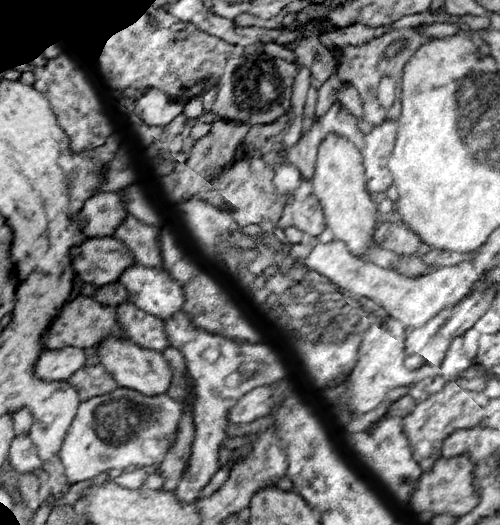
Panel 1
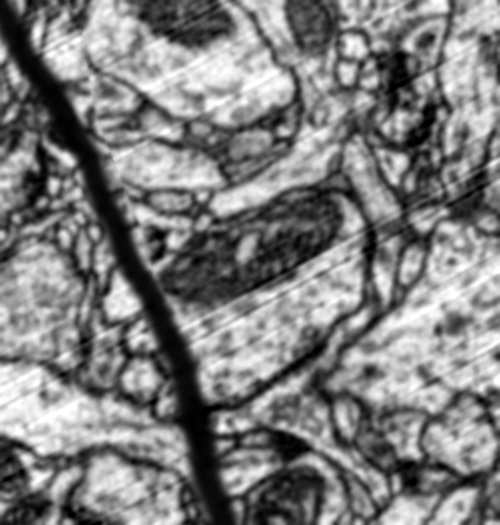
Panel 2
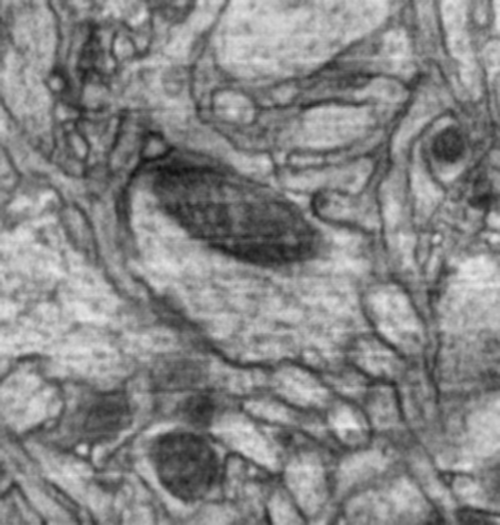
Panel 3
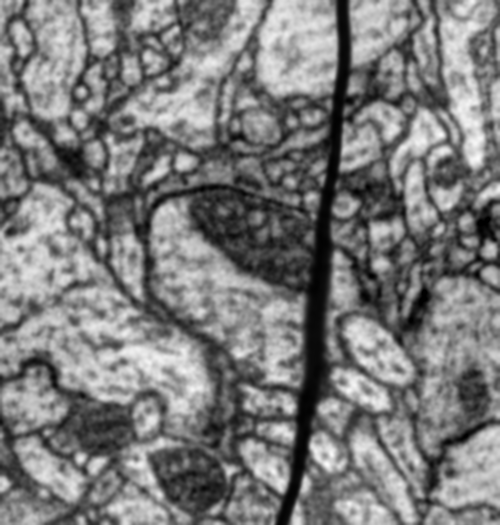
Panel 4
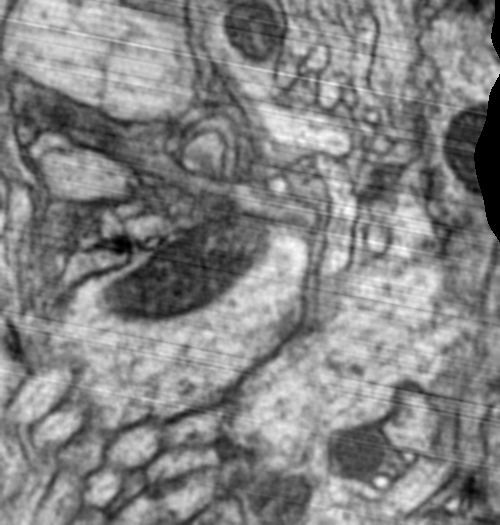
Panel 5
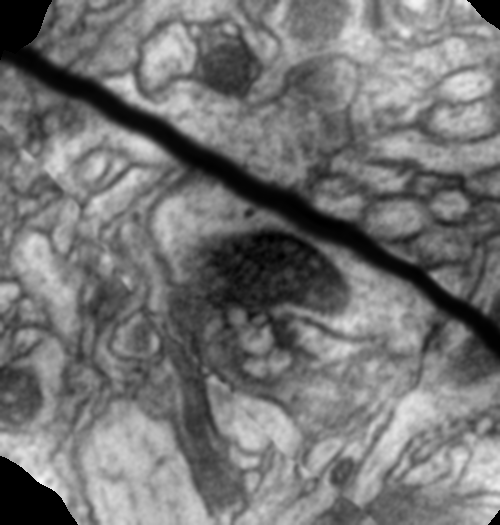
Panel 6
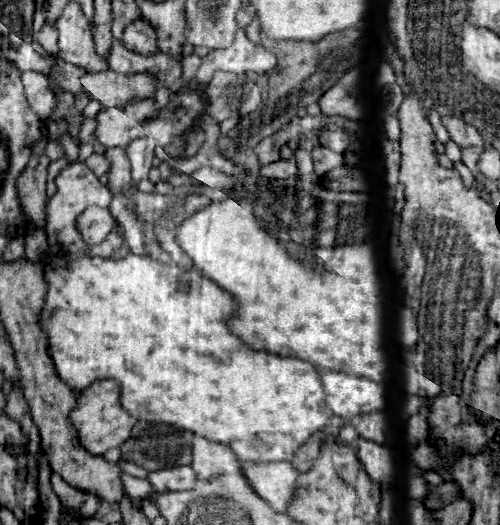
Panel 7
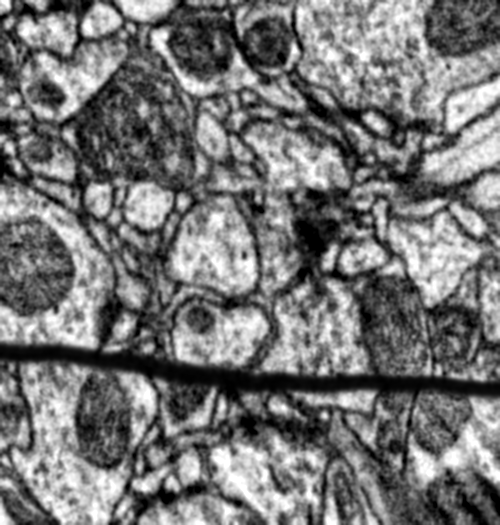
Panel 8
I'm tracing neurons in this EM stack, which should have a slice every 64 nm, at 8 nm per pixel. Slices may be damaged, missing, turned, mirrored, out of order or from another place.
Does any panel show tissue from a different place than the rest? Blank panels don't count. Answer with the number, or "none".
8

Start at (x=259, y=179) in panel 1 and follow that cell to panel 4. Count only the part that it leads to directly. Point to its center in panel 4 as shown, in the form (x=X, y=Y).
(x=350, y=234)

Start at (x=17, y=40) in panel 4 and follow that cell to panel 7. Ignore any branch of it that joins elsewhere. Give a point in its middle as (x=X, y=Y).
(x=42, y=101)

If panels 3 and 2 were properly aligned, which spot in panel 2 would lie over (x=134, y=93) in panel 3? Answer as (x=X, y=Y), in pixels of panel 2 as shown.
(x=357, y=126)

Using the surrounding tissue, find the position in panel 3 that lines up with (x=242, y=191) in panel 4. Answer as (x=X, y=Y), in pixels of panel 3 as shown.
(x=215, y=172)

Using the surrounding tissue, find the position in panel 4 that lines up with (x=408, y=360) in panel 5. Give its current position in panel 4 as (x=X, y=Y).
(x=46, y=337)

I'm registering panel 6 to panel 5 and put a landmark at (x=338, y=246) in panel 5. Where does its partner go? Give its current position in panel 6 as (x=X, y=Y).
(x=129, y=186)

